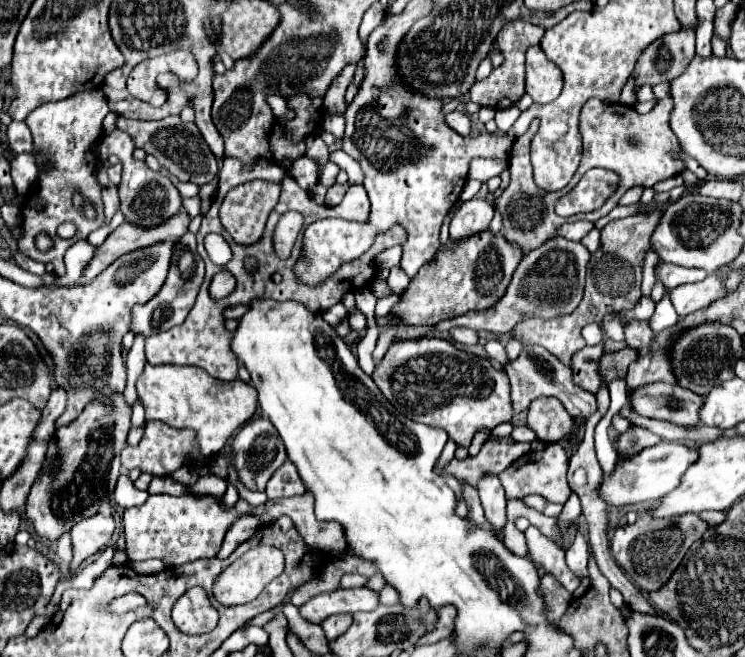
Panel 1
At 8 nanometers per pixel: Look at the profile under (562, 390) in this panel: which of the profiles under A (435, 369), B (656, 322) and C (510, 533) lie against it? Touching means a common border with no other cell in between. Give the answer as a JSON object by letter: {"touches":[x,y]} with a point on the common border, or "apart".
{"A":{"touches":[510,393]},"B":"apart","C":"apart"}

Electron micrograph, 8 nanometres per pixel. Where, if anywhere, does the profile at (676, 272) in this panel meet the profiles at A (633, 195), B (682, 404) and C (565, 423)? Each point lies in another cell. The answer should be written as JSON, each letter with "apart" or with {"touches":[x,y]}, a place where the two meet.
{"A":"apart","B":"apart","C":"apart"}

